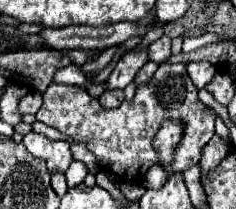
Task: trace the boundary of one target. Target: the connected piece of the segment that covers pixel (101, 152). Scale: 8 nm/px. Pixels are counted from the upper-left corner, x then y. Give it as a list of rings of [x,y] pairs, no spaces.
[[[162,63],[148,83],[138,85],[134,99],[122,101],[122,105],[116,109],[102,107],[98,99],[86,93],[84,87],[52,83],[44,93],[44,103],[36,113],[36,119],[58,129],[60,133],[74,137],[74,141],[84,143],[98,157],[100,165],[118,179],[142,181],[152,165],[160,165],[160,157],[152,145],[152,139],[162,121],[178,119],[184,125],[182,141],[174,149],[172,163],[164,165],[166,171],[184,171],[200,161],[202,145],[214,137],[216,115],[206,113],[206,107],[200,103],[198,89],[190,81],[184,63]]]

